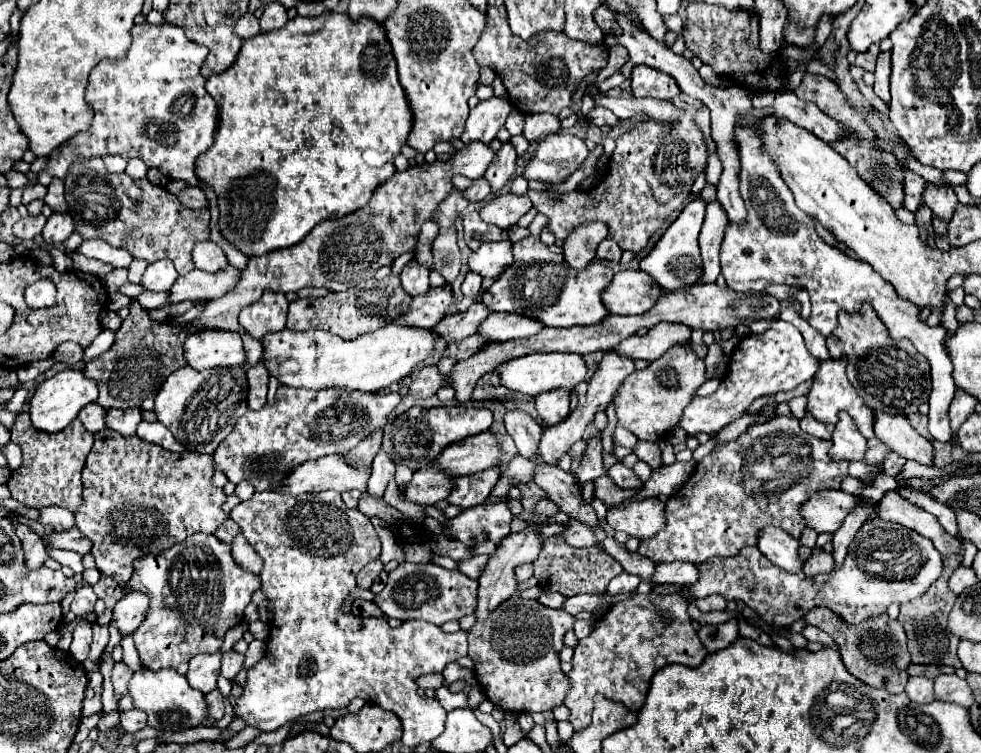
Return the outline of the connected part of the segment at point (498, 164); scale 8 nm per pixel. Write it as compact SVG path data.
M505 142L501 146L501 150L497 152L495 160L491 162L491 166L487 168L485 176L483 176L489 182L491 192L499 192L507 184L507 180L515 172L515 162L517 162L515 150L513 150L513 146L509 142Z

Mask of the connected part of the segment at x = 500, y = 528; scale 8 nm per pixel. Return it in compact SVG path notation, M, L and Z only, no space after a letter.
M485 502L483 506L475 506L475 510L463 510L457 518L447 522L447 528L451 530L453 538L463 542L465 546L473 546L483 540L493 540L495 544L499 544L509 534L511 520L513 520L513 514L507 502Z

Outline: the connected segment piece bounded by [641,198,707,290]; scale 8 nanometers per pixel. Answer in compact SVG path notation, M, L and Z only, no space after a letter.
M695 198L689 202L683 212L677 216L677 220L667 228L663 238L657 242L657 246L641 260L641 270L651 274L655 282L659 282L661 288L665 290L679 290L685 286L693 286L699 282L701 276L701 256L699 256L699 246L697 246L697 236L703 226L705 218L705 202L701 198Z

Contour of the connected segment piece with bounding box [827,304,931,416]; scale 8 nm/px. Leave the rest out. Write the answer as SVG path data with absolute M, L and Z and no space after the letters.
M863 304L857 314L839 312L839 326L827 338L827 348L833 358L847 358L847 378L869 408L909 416L929 400L931 374L927 358L923 358L909 340L893 340L869 304Z

